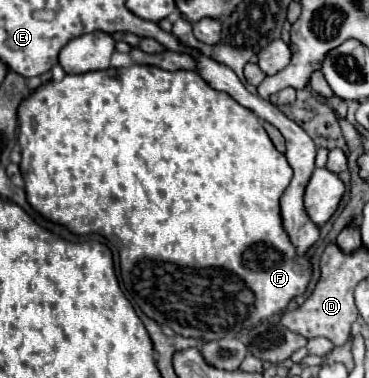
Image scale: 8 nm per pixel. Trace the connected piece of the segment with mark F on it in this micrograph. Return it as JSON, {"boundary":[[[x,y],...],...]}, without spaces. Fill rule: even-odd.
{"boundary":[[[131,65],[121,69],[103,69],[81,75],[65,75],[61,81],[47,81],[31,91],[17,109],[19,133],[17,141],[21,147],[21,175],[25,181],[29,205],[47,221],[59,223],[75,235],[101,235],[111,241],[119,251],[121,279],[125,289],[131,293],[135,303],[147,317],[157,323],[167,323],[177,335],[195,339],[223,339],[229,333],[239,333],[245,327],[253,327],[261,319],[267,319],[287,307],[287,303],[301,295],[311,279],[311,265],[305,257],[299,257],[283,231],[279,215],[279,197],[293,179],[293,169],[285,155],[279,153],[267,137],[259,117],[241,107],[227,93],[211,89],[197,71],[165,71],[155,65]],[[205,269],[229,271],[209,273]]]}

